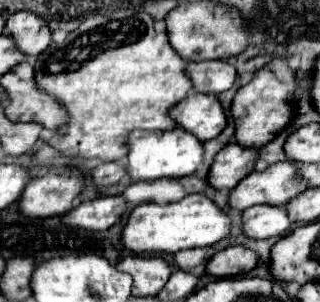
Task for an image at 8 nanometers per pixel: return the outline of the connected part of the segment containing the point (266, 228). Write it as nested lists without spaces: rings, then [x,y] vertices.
[[[255,205],[243,211],[243,231],[253,239],[279,237],[293,227],[285,205]]]

